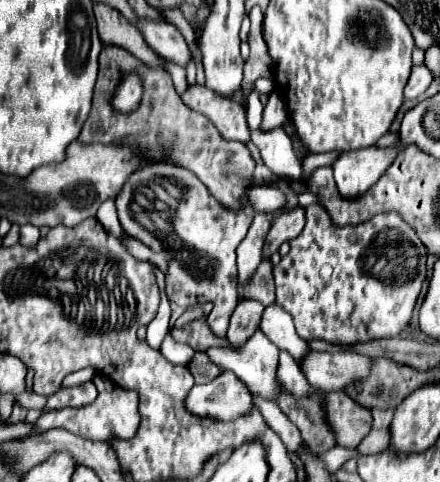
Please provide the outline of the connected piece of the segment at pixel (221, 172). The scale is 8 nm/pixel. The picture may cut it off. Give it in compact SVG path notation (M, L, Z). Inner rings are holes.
M103 47L99 55L99 77L93 91L93 105L91 113L87 117L87 123L83 125L83 131L79 135L85 143L133 143L133 147L141 147L141 143L153 143L155 147L161 147L161 143L169 143L169 139L177 139L185 151L177 155L179 163L187 169L191 169L209 189L209 193L227 209L241 209L237 207L237 195L245 191L245 183L253 183L253 167L255 161L251 159L247 147L237 141L225 141L221 139L219 131L205 119L205 115L197 115L195 111L189 111L183 103L179 93L175 91L171 83L171 75L163 69L149 69L139 59L135 59L131 53L127 53L121 47ZM129 69L139 69L139 75L145 85L145 95L137 111L129 115L113 113L109 107L109 95L121 81Z

